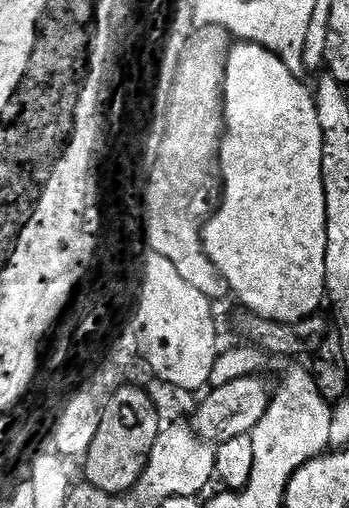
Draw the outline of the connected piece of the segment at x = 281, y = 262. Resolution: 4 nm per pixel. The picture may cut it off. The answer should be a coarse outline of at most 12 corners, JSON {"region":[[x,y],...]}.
{"region":[[224,56],[207,257],[279,323],[326,302],[317,100]]}

